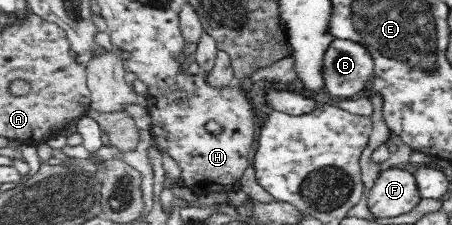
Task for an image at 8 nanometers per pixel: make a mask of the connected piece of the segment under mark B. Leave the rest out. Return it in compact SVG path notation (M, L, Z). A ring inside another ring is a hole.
M334 39L322 57L322 80L329 98L347 99L364 92L373 77L372 56L358 43Z

